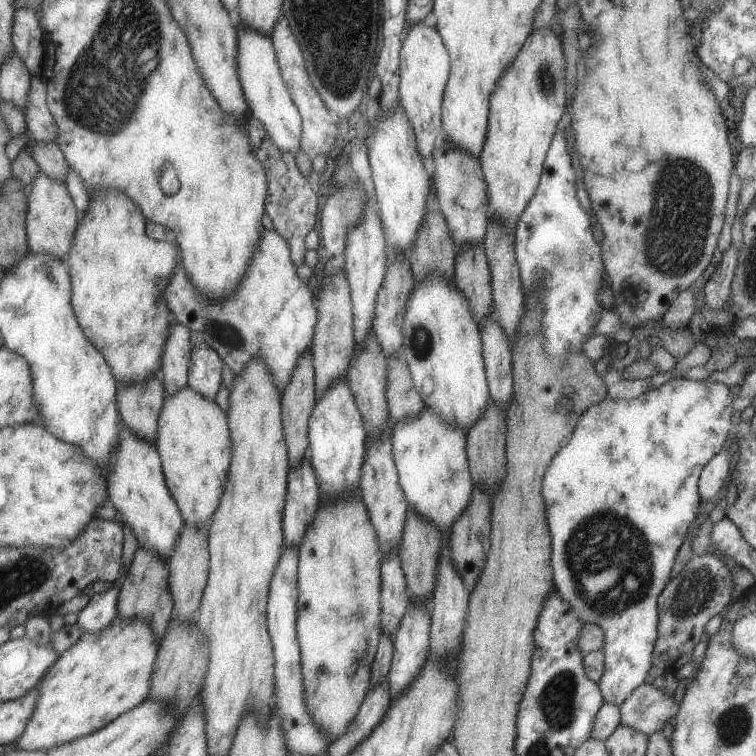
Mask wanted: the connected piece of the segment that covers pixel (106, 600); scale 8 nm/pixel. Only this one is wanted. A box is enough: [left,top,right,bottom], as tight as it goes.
[76,583,119,632]

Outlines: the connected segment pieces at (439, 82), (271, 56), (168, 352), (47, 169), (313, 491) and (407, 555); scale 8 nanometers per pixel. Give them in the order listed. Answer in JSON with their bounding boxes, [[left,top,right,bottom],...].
[[399,20,450,158],[232,16,301,155],[157,314,191,394],[28,140,68,182],[281,457,320,549],[397,509,441,602]]

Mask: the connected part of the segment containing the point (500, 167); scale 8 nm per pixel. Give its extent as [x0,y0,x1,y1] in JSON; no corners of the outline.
[478,26,565,230]

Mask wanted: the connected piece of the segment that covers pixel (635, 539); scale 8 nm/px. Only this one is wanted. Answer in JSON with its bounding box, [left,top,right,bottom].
[541,378,733,706]

